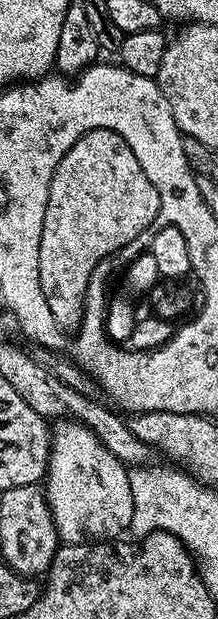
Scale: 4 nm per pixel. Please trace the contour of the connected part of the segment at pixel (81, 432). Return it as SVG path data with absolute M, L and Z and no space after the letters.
M73 420L54 424L45 492L57 536L64 544L111 541L126 532L134 513L129 481L126 464L119 462L87 427Z

